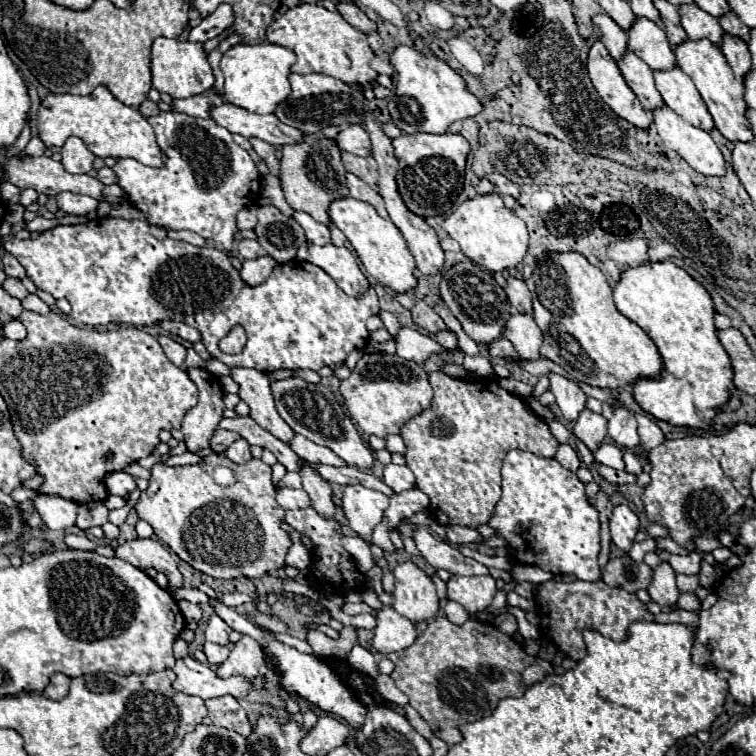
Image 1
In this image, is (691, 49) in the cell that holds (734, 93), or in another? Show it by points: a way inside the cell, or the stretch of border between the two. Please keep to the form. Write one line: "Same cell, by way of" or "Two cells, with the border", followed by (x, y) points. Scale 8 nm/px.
Same cell, by way of (720, 79)

